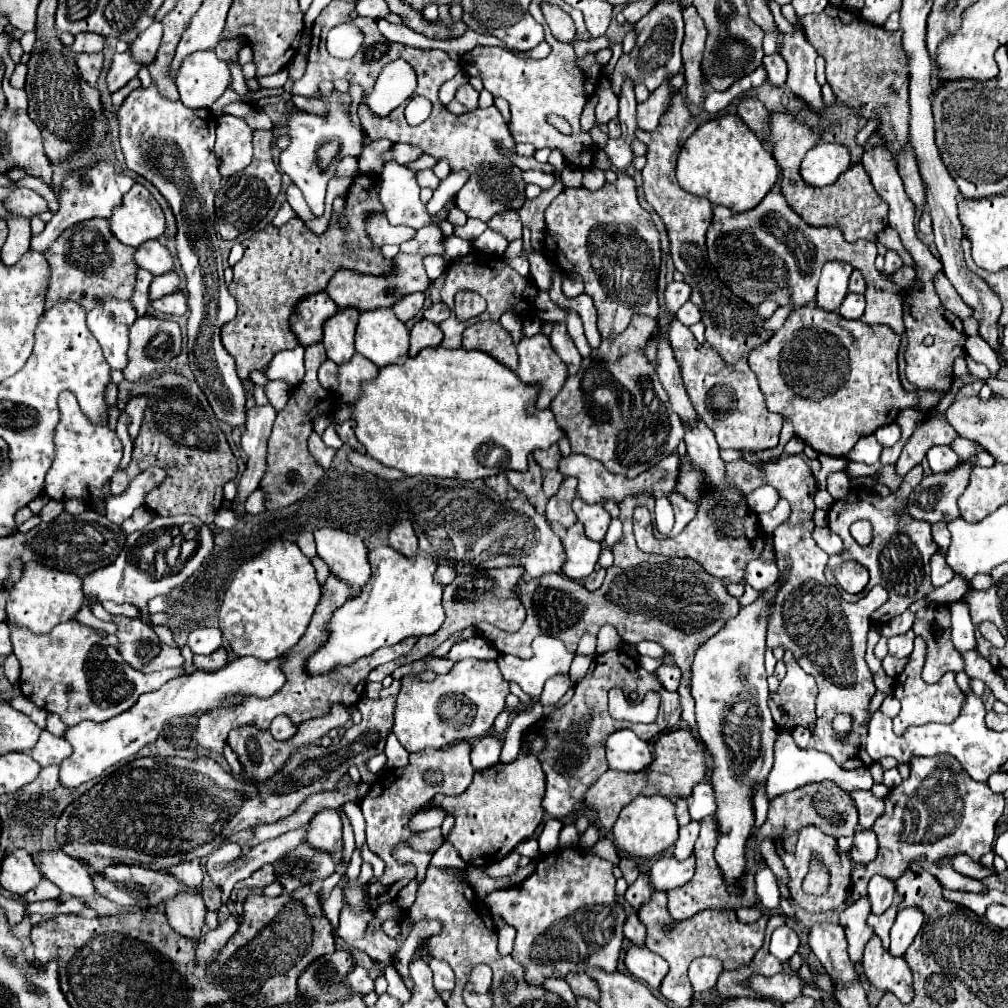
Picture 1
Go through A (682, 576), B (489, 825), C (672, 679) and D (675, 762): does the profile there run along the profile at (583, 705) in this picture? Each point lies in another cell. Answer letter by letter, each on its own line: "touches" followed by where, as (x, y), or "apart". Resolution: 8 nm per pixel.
A: touches (680, 704)
B: touches (544, 779)
C: touches (662, 684)
D: touches (590, 788)

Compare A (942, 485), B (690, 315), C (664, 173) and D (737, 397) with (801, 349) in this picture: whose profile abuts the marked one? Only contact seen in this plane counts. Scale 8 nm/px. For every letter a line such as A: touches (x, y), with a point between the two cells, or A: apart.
A: apart
B: apart
C: touches (759, 345)
D: touches (760, 388)

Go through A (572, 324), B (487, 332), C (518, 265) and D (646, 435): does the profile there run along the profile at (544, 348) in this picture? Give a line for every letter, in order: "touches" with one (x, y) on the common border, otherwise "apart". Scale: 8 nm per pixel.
A: apart
B: touches (517, 356)
C: apart
D: touches (558, 392)

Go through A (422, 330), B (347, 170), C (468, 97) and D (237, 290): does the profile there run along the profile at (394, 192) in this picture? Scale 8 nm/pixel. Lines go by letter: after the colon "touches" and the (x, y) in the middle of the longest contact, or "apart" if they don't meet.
A: apart
B: apart
C: apart
D: touches (379, 195)

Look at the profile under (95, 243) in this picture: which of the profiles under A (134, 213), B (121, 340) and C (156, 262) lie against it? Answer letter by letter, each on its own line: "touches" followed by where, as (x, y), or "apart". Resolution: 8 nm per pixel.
A: touches (116, 237)
B: touches (108, 296)
C: touches (134, 260)

